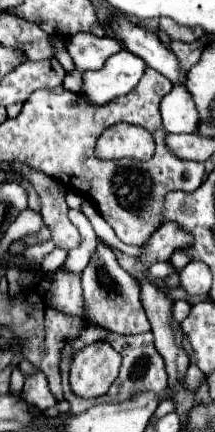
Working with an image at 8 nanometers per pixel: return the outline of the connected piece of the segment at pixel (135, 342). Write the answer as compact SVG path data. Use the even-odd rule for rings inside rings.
M87 326L81 336L77 340L69 340L63 348L63 356L61 356L61 382L62 389L71 404L71 412L69 414L79 414L99 402L123 402L127 398L131 398L133 394L139 394L143 390L163 390L167 388L167 370L165 370L165 360L161 358L161 354L155 350L155 344L153 344L153 334L147 332L147 334L137 334L137 336L119 336L119 334L113 334L105 328L99 328L99 326ZM93 342L109 342L121 356L123 356L123 362L121 362L121 370L119 370L119 376L117 380L111 384L111 388L107 390L107 394L99 396L99 398L81 398L77 396L71 386L69 386L69 366L71 366L71 358L77 350L81 350L83 346L87 344L93 344Z

